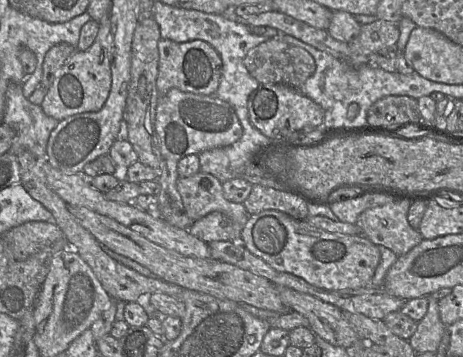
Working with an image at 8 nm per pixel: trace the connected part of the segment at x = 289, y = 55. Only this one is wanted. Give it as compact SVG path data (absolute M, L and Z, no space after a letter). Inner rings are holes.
M277 36L246 54L243 64L260 84L282 84L300 88L316 70L313 56Z

